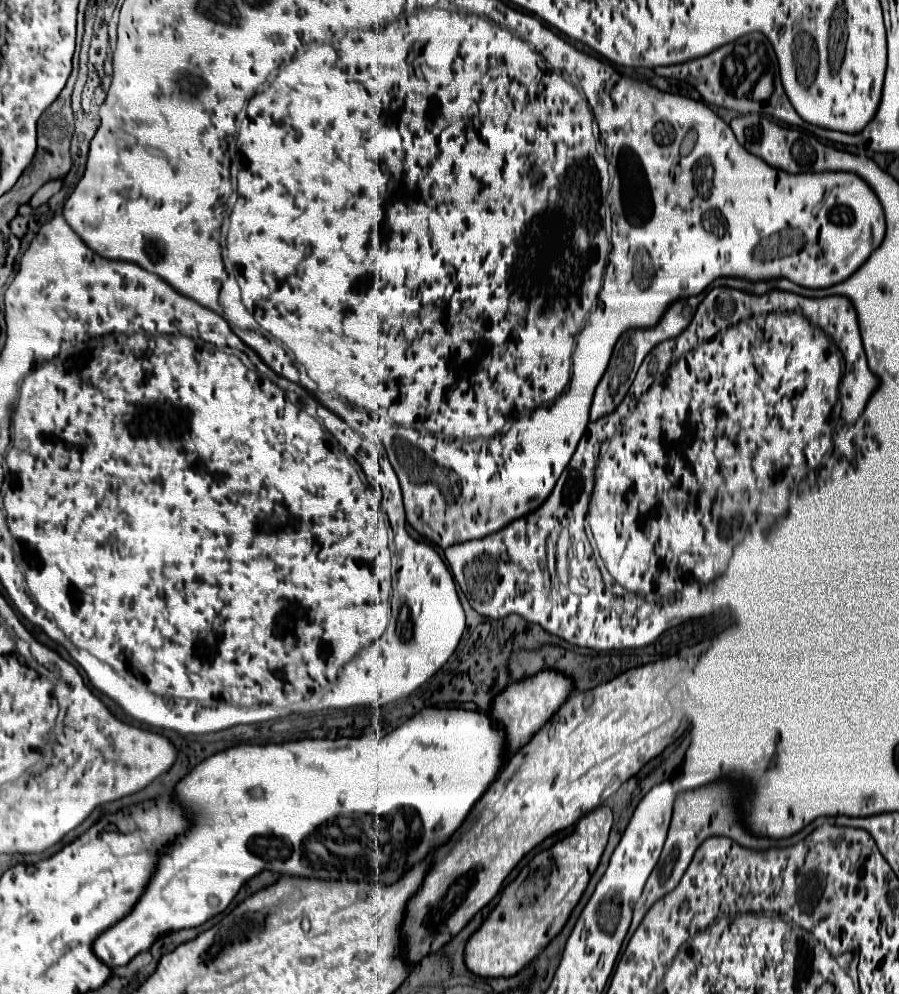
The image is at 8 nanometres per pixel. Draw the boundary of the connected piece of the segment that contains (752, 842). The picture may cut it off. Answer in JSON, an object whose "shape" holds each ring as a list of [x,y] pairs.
{"shape":[[[721,782],[721,784],[709,784],[709,786],[703,786],[703,788],[697,788],[693,792],[683,792],[677,796],[675,800],[675,810],[673,810],[673,820],[671,820],[671,828],[669,828],[669,836],[667,836],[667,842],[665,842],[665,848],[661,852],[661,858],[655,866],[655,870],[651,872],[647,884],[645,884],[645,890],[639,898],[639,902],[635,904],[635,912],[633,912],[633,924],[629,928],[629,938],[633,936],[635,928],[641,924],[643,916],[647,914],[647,910],[657,902],[661,900],[665,894],[669,894],[681,880],[681,876],[685,874],[695,850],[699,848],[699,844],[711,836],[729,836],[733,840],[737,840],[739,846],[745,846],[749,850],[769,850],[771,848],[771,842],[769,838],[755,838],[751,836],[745,826],[739,822],[737,818],[737,798],[739,798],[739,792]]]}

